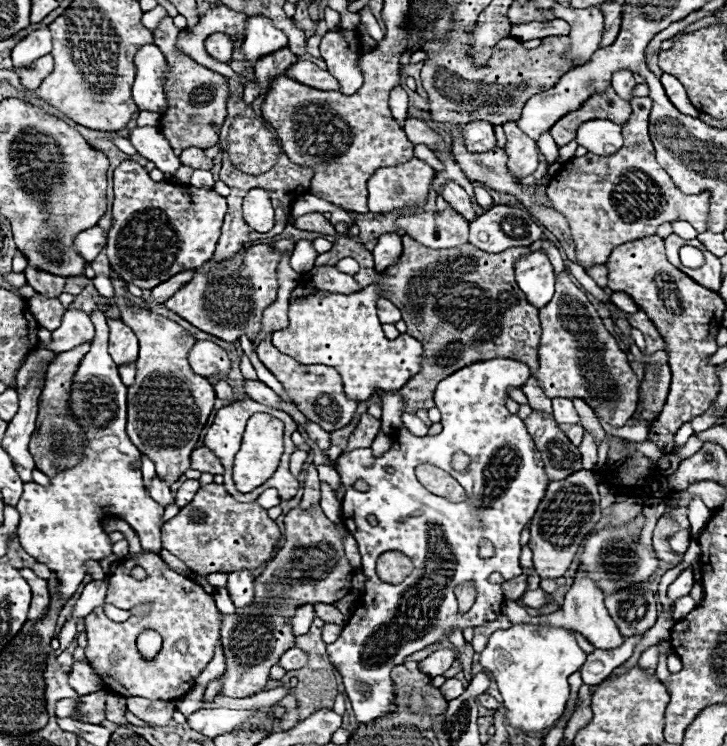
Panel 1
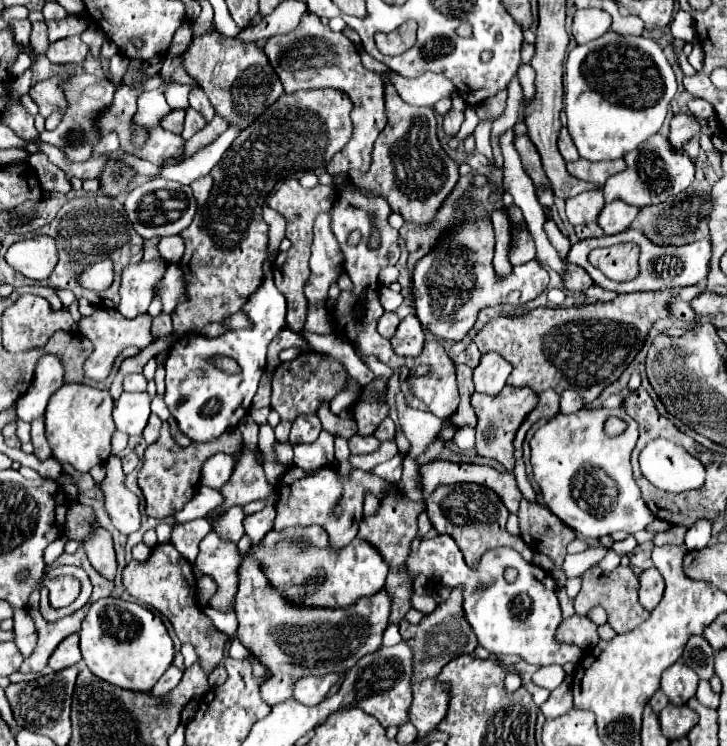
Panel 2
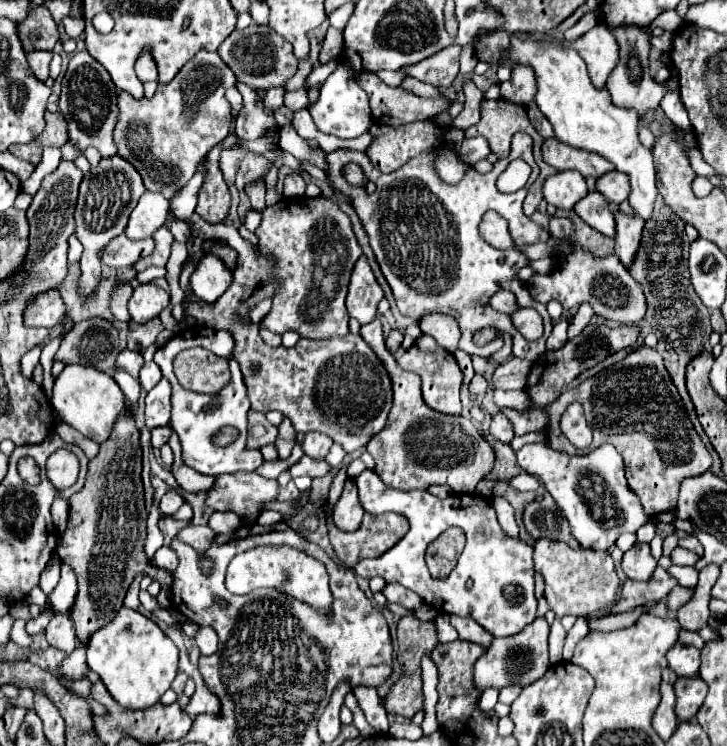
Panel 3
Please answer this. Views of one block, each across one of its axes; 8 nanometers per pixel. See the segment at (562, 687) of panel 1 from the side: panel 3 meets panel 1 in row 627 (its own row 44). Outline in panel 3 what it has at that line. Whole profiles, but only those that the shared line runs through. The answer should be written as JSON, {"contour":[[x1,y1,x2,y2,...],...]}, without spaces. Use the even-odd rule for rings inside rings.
{"contour":[[510,40,512,48,506,56,516,60,518,64,530,64,538,78,538,92,536,104,540,112,550,120,554,126,556,138,572,148,580,150,594,150,596,154,610,160,620,172,632,176,632,194,628,198,630,206,638,216,648,220,652,216,654,198,658,194,654,184,654,164,652,164,652,150,644,148,638,138,638,124,640,114,634,108,620,108,610,100,608,88,596,88,590,82,586,72,584,60,574,50,562,50,552,44,542,42,520,42]]}

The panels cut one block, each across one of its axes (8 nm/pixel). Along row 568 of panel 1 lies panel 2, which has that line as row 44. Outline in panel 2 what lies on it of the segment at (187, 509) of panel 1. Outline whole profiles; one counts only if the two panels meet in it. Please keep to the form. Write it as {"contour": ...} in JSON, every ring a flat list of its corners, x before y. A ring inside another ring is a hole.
{"contour":[[210,30,204,36,192,38,182,58,186,72,202,86,216,114,230,118,232,126,250,126,258,114,262,114,284,94,278,76,274,74,270,62,266,62,266,54,262,54,262,48,256,44,242,44,236,38,224,38]]}

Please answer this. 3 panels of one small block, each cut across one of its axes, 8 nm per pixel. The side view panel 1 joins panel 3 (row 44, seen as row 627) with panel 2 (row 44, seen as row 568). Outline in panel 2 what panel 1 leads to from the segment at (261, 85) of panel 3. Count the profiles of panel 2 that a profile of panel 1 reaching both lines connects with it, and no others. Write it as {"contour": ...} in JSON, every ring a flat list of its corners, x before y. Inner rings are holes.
{"contour":[[306,12,298,28,292,30,290,34,268,38,262,50,270,60,274,72,278,74,282,86,286,88,286,94,294,94,300,88,338,88,352,98,354,102,352,140,346,144,346,148,340,154,336,154,336,158,326,166,326,170,328,174,338,174,338,172,348,174,350,170,366,172,372,164,374,142,382,132,382,128,386,126,384,86,380,74,366,70,362,66,360,54,354,48,354,44,342,32,332,32,330,26,324,26,320,18,312,12]]}

